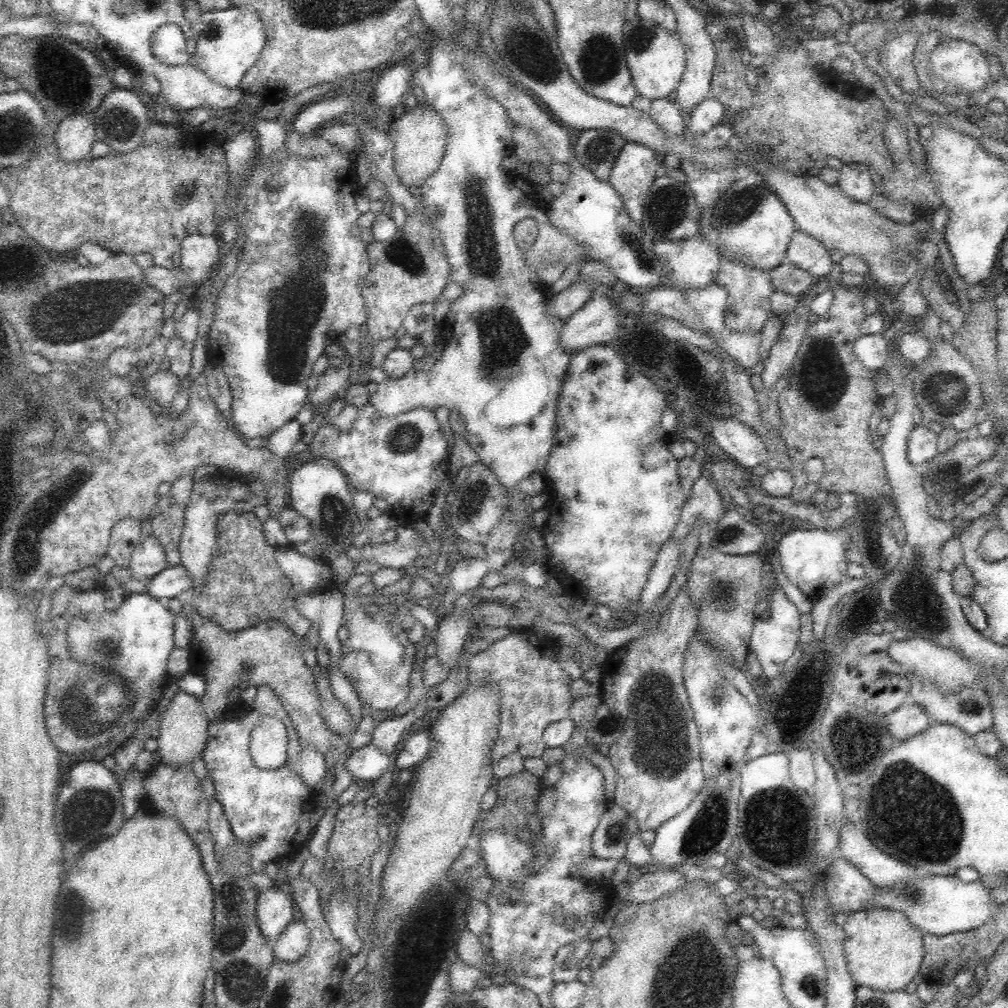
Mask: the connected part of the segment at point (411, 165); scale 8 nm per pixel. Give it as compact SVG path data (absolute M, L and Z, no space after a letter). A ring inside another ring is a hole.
M421 100L414 111L405 114L392 123L392 142L395 157L395 171L400 183L407 189L420 187L434 172L438 170L443 159L447 141L448 130L444 120L432 109L430 104Z

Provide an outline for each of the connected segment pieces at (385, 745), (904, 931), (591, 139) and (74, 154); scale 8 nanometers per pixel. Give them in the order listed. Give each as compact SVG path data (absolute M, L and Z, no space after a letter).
M410 714L397 717L383 716L377 720L374 726L371 744L374 744L376 748L389 756L397 749L402 735L406 732L406 729L410 728L410 724L412 724L412 716Z
M858 910L847 916L842 927L847 969L857 985L886 992L912 989L911 980L918 974L924 958L923 934L902 911Z
M612 130L582 131L574 143L574 155L584 162L599 180L608 180L625 138Z
M68 116L60 122L53 138L61 160L73 164L82 162L91 158L96 140L94 124L89 116Z

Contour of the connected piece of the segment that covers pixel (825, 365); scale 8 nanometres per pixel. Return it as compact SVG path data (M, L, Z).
M832 280L834 291L830 308L818 315L801 340L800 348L794 356L792 366L788 368L789 384L779 394L777 406L780 417L780 436L784 439L787 453L792 460L803 464L812 457L822 458L824 472L820 480L820 489L826 492L851 492L863 498L878 498L884 494L887 476L883 456L872 445L868 423L876 407L880 407L881 396L874 394L874 378L877 371L866 368L854 354L853 346L861 335L861 324L867 317L864 311L865 293L859 288L846 288Z

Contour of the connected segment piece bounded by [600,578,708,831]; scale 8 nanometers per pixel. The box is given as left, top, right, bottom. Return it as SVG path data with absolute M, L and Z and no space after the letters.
M687 578L686 582L682 584L682 588L676 594L676 597L664 608L664 615L660 620L660 625L654 633L649 633L647 636L642 636L640 639L632 640L624 646L617 648L608 656L604 663L600 665L602 670L602 700L610 709L619 712L623 716L624 723L624 735L614 744L604 749L604 753L608 755L611 763L617 770L617 784L615 785L614 791L614 802L619 804L622 808L626 809L630 814L633 814L638 821L640 831L645 830L656 830L663 822L674 818L676 814L680 814L692 802L692 798L696 796L700 789L708 782L708 779L704 777L702 771L700 752L700 732L693 717L693 710L689 705L689 696L685 689L684 678L683 678L683 663L684 663L684 652L687 646L692 641L692 638L698 634L698 608L692 606L690 601L690 595L687 590Z

